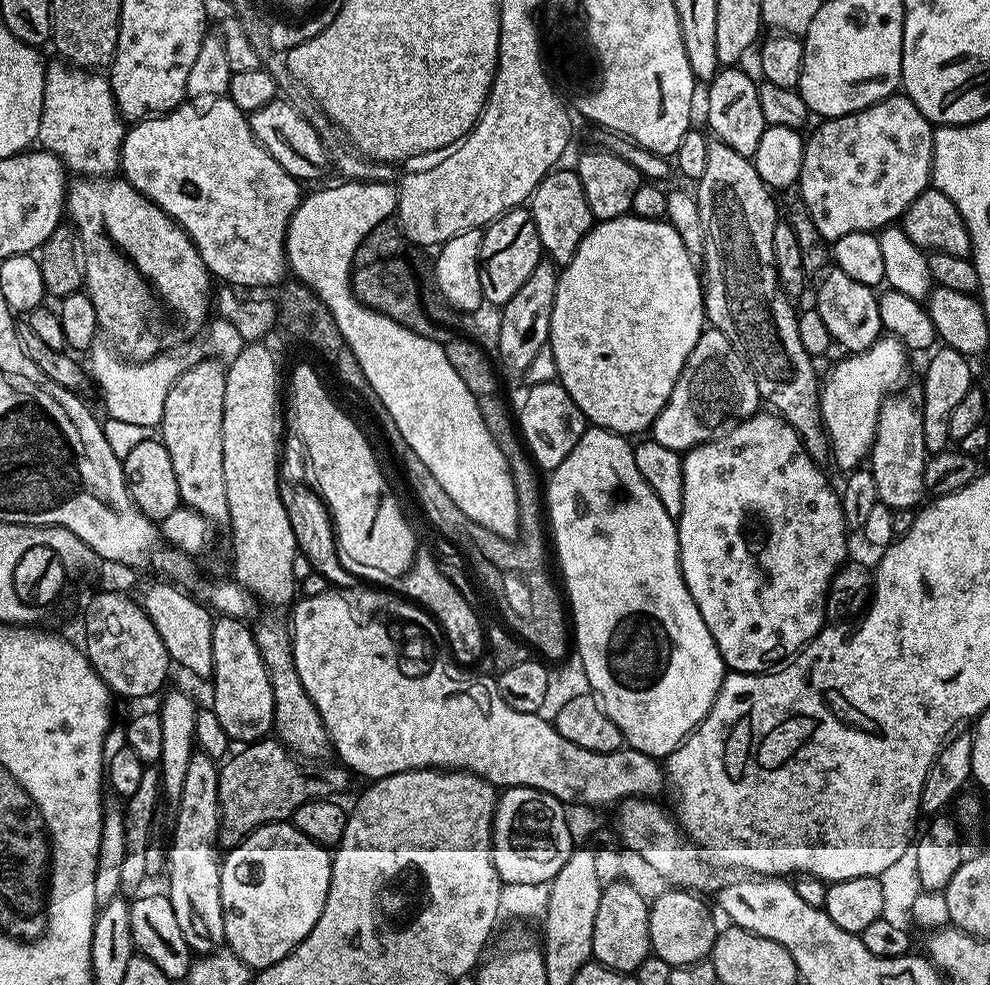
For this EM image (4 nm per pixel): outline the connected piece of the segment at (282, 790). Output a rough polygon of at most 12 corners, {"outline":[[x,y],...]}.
{"outline":[[275,738],[219,765],[219,847],[335,797],[343,767],[295,764]]}

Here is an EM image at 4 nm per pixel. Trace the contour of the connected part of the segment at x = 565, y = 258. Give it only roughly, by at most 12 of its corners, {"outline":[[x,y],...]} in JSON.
{"outline":[[571,167],[533,190],[530,207],[543,255],[574,258],[594,217]]}

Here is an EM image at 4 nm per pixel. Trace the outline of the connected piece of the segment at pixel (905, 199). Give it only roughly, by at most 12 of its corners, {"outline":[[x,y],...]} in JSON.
{"outline":[[893,94],[807,133],[818,234],[895,225],[930,187],[933,125]]}

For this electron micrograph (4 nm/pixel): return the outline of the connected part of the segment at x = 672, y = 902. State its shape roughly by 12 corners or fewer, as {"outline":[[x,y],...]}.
{"outline":[[691,890],[648,910],[652,952],[673,968],[709,959],[713,909]]}

